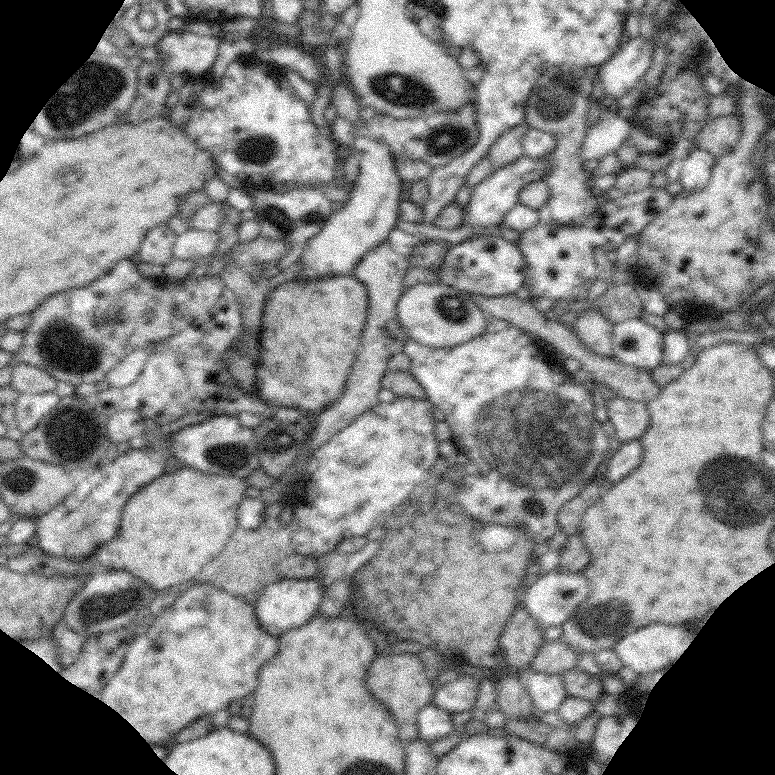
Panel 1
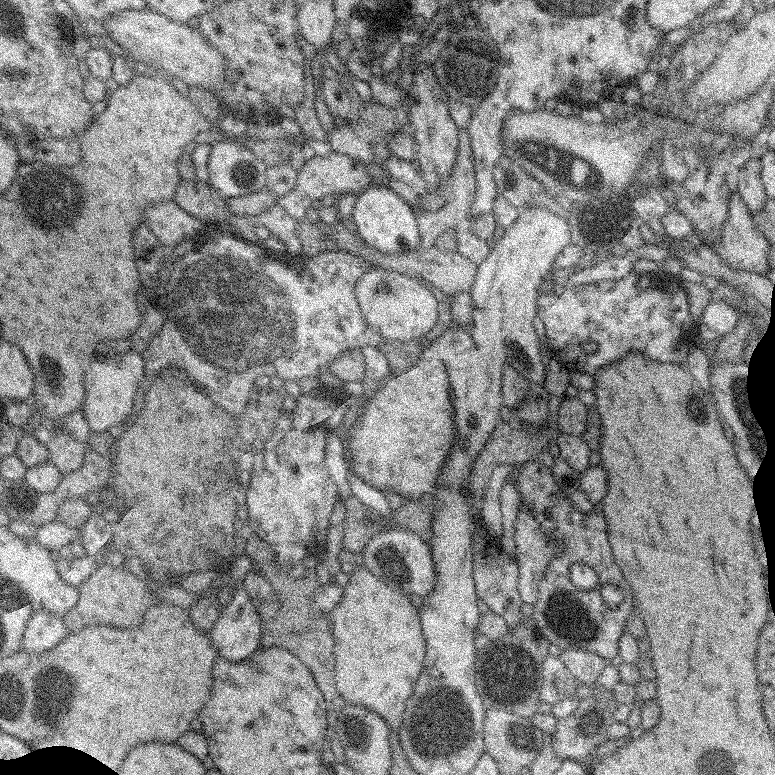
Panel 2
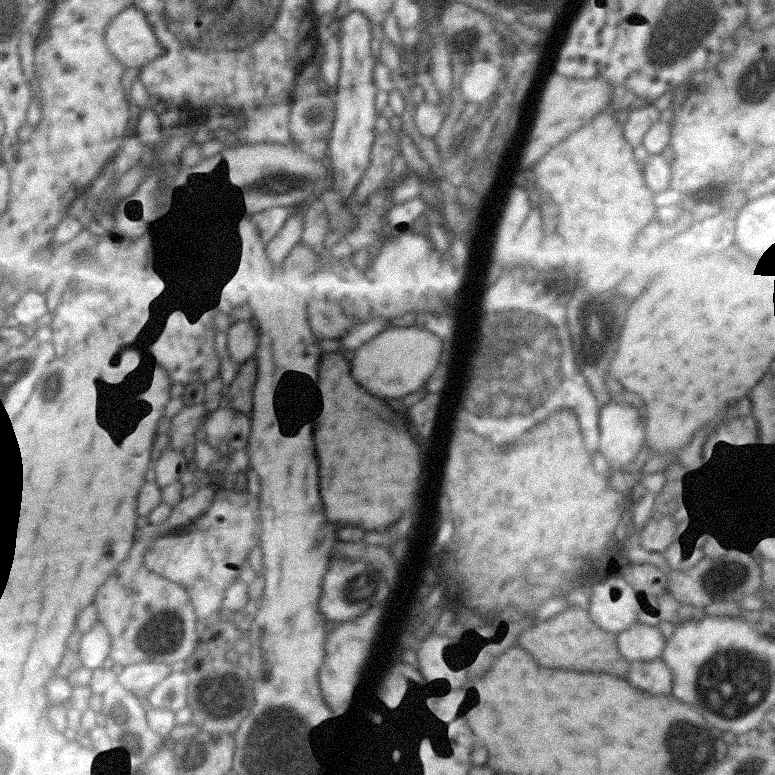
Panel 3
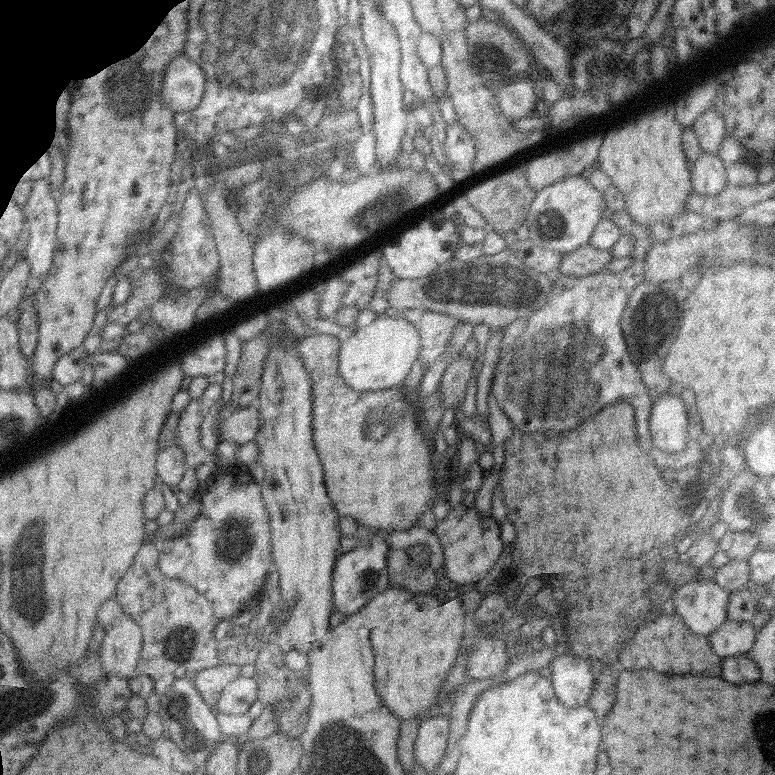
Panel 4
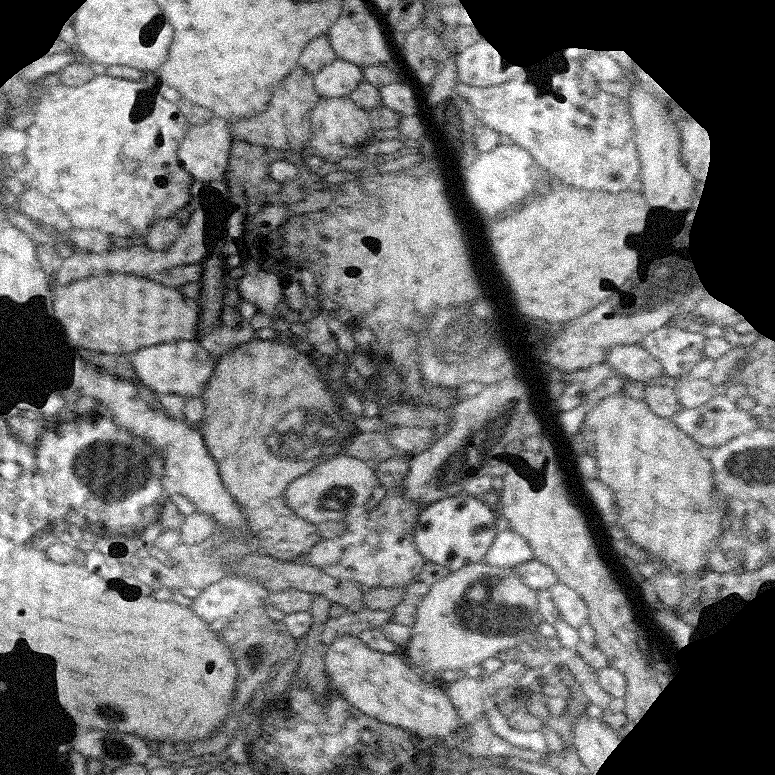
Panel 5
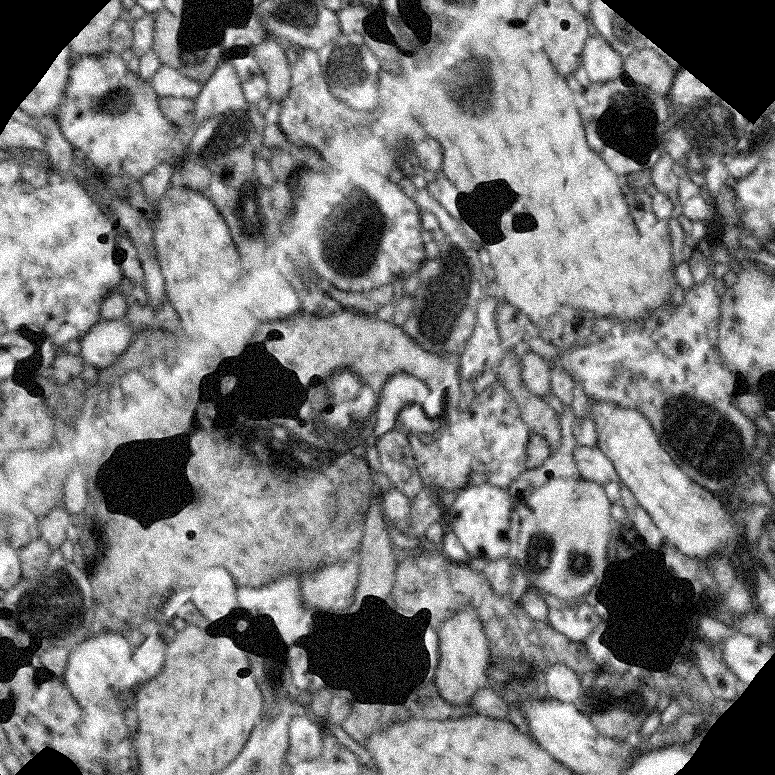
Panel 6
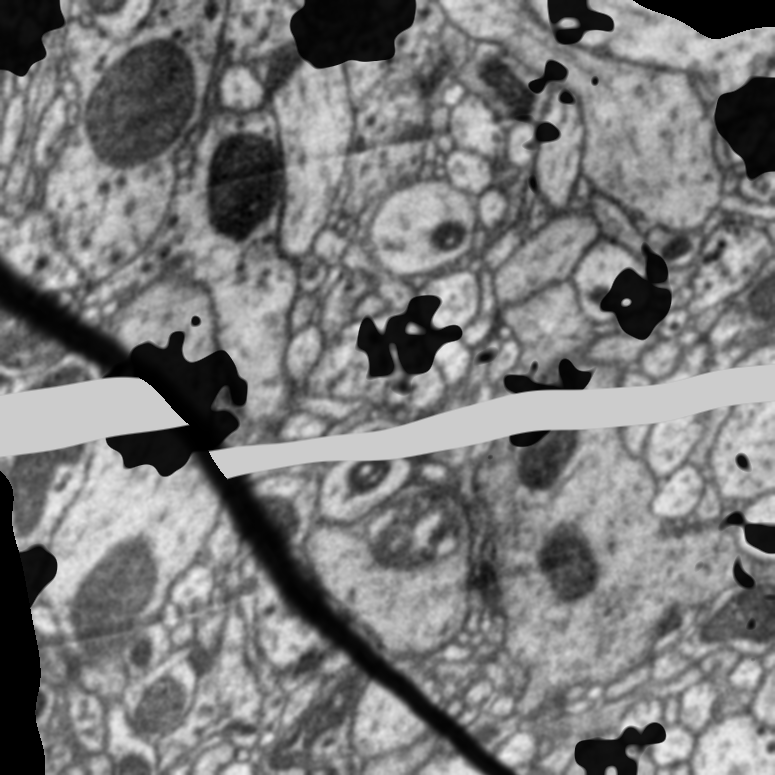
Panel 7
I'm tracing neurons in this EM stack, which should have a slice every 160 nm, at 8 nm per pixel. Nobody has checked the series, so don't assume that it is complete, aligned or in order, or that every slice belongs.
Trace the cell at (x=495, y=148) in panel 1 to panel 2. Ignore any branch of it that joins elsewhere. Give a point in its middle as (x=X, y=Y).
(x=460, y=189)

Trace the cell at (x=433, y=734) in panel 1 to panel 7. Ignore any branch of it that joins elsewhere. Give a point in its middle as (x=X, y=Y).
(x=673, y=745)

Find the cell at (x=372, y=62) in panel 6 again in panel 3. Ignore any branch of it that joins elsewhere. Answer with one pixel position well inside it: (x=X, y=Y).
(x=95, y=646)

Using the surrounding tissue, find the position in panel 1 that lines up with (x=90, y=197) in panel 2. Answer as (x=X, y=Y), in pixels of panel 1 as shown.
(x=716, y=465)

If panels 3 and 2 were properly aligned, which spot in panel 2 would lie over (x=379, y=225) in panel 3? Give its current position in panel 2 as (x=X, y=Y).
(x=405, y=174)

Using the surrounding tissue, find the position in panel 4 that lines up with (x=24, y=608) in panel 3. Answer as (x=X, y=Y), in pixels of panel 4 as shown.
(x=45, y=617)

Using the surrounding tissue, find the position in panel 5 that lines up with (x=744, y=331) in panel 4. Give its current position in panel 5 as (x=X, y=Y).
(x=563, y=264)

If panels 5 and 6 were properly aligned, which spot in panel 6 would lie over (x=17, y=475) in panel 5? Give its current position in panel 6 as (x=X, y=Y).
(x=339, y=137)

